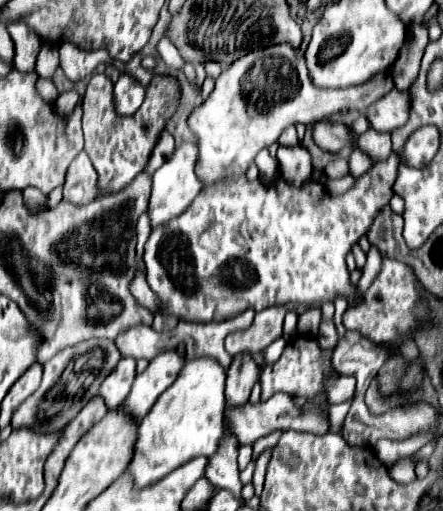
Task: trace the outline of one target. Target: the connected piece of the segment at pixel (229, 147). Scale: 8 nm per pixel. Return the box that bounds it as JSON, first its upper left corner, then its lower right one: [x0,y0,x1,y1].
[189,43,393,189]

